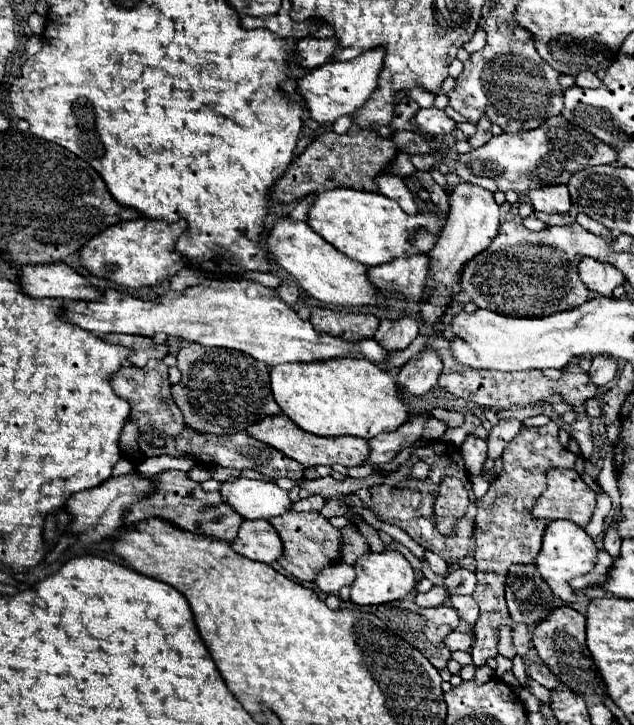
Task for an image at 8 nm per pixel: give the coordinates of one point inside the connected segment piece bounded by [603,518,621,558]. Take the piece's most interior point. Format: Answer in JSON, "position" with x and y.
{"position":[611,543]}

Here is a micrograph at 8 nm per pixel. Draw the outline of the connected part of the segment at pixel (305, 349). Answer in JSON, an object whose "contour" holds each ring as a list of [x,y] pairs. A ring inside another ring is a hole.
{"contour":[[[205,278],[201,284],[185,288],[181,292],[167,290],[155,300],[141,300],[127,292],[107,290],[101,300],[77,300],[63,304],[63,320],[91,334],[137,334],[153,338],[163,332],[167,336],[197,342],[201,346],[233,348],[267,366],[287,364],[287,362],[311,362],[321,358],[349,356],[351,352],[361,352],[371,362],[385,362],[389,356],[375,340],[367,342],[345,342],[329,334],[319,334],[313,330],[311,322],[303,322],[293,308],[277,298],[277,292],[265,288],[251,280],[215,280]]]}

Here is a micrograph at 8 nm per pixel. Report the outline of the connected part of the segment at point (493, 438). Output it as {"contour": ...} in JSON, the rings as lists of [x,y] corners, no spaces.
{"contour":[[[505,418],[497,426],[493,426],[491,432],[489,432],[489,440],[487,440],[487,444],[489,444],[489,458],[493,458],[493,460],[501,458],[503,448],[509,444],[509,440],[513,436],[517,436],[519,430],[521,430],[521,422],[515,420],[515,418]]]}

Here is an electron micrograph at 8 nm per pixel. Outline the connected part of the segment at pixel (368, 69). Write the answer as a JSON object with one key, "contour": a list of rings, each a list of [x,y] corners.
{"contour":[[[367,50],[367,54],[357,56],[349,62],[327,62],[313,68],[309,74],[297,80],[297,92],[303,96],[311,120],[315,122],[335,122],[339,116],[353,114],[361,104],[369,100],[369,94],[377,86],[377,74],[381,72],[383,54],[381,50]]]}

